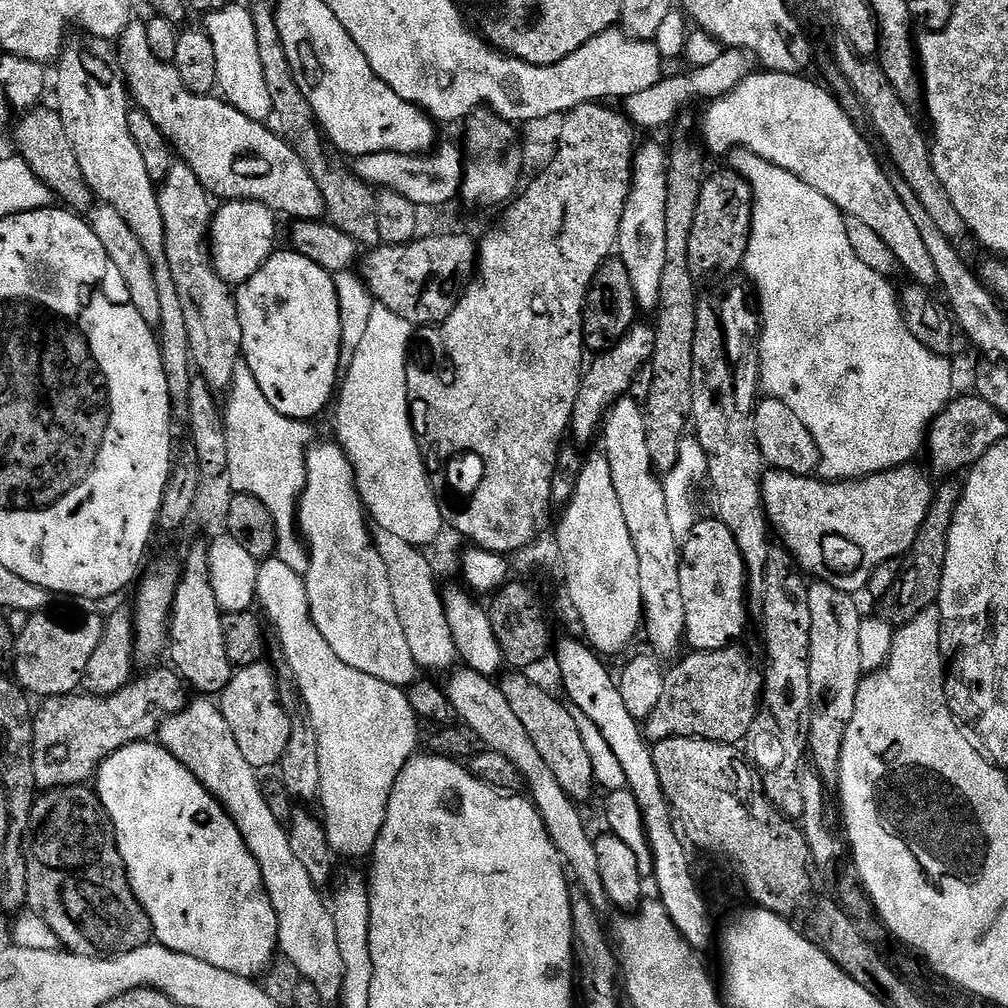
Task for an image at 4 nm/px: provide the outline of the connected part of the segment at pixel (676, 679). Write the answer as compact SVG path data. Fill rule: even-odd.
M740 646L719 648L713 652L693 651L681 664L667 669L662 690L662 702L646 722L649 741L669 740L685 736L695 740L713 740L719 744L739 745L748 738L748 731L758 722L758 694L764 691L765 673L752 661L752 656Z

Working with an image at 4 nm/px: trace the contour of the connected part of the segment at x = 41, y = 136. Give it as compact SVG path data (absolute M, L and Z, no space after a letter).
M44 107L29 111L25 115L28 117L20 125L15 125L16 144L20 147L19 155L32 167L34 174L38 174L40 181L51 189L57 201L65 200L60 202L72 210L84 210L80 209L84 207L87 209L93 203L91 200L94 200L94 193L82 174L82 166L78 166L78 154L74 154L70 134L66 134L66 126L62 126L59 111L52 109L51 112Z

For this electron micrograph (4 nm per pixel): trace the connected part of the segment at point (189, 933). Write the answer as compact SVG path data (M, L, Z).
M141 742L138 744L127 744L125 748L120 748L117 752L114 753L113 756L107 756L100 764L100 771L96 773L94 777L94 791L100 797L102 804L105 806L106 811L108 812L108 817L112 820L112 825L114 826L114 830L116 831L116 841L118 842L118 850L122 854L122 862L126 866L126 870L128 871L128 880L132 884L132 889L134 890L134 894L140 899L140 905L144 907L146 910L146 914L150 918L150 922L152 923L152 930L154 933L155 943L161 944L162 946L166 946L170 950L174 950L178 954L190 954L190 958L198 958L202 962L210 962L210 966L218 966L218 970L226 970L230 974L238 974L239 976L246 976L249 978L259 977L259 972L269 967L273 963L274 957L272 955L277 955L278 945L280 943L280 931L278 930L278 914L274 910L274 906L270 902L270 898L268 897L268 892L264 888L264 879L262 878L262 870L258 866L258 862L254 858L254 854L250 852L246 842L238 826L235 821L232 820L231 816L229 816L228 812L222 805L216 801L216 797L212 796L211 793L204 788L200 779L195 776L183 762L180 761L179 756L175 756L174 754L170 754L166 749L163 748L159 743L156 742Z

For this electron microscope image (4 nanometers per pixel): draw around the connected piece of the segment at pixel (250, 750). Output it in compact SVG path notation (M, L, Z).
M268 662L236 668L226 690L219 693L218 703L222 715L230 718L232 737L238 742L238 750L242 750L242 758L246 758L252 768L263 770L281 763L290 742L292 718L280 701L280 688Z

